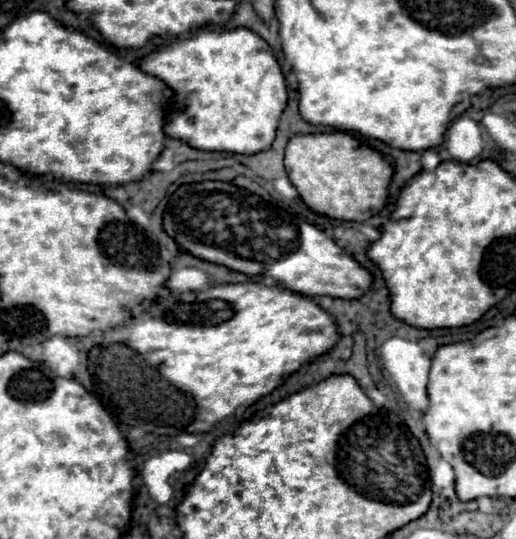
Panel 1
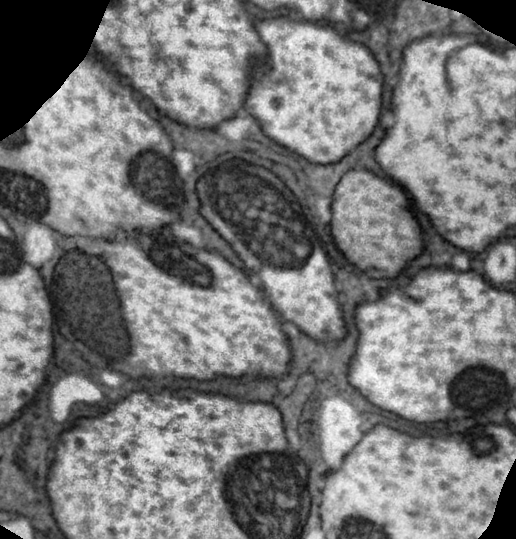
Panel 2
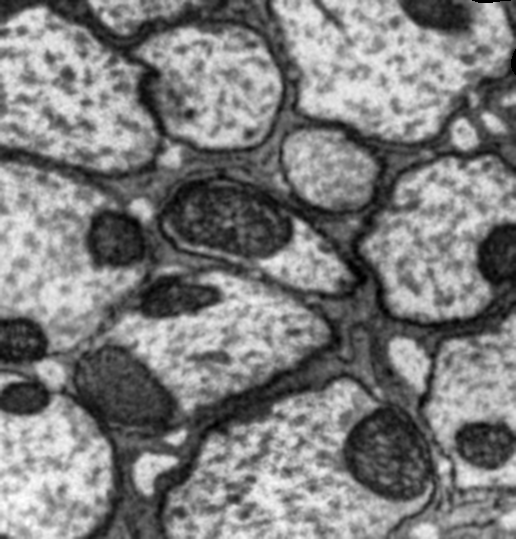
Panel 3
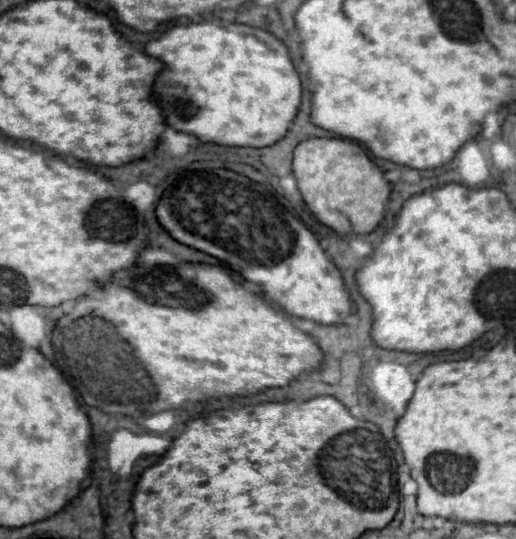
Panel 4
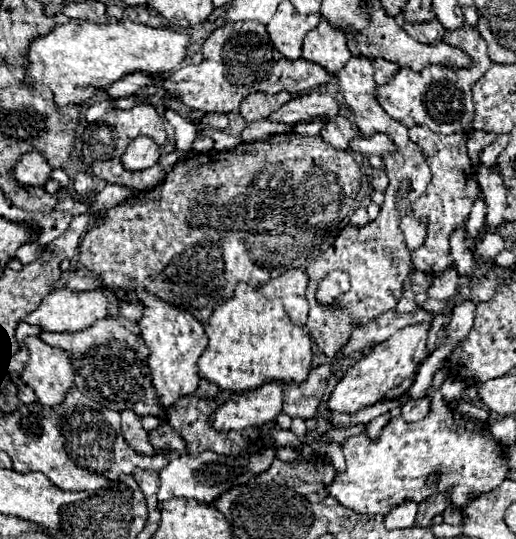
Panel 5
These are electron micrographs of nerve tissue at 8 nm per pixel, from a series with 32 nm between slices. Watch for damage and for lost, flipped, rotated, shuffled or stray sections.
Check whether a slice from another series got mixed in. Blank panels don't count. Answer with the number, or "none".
5

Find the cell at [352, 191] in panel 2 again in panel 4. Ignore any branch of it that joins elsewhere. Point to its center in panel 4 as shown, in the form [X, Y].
[336, 179]

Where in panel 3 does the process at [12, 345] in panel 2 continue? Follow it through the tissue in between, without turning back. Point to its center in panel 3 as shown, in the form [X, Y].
[41, 470]

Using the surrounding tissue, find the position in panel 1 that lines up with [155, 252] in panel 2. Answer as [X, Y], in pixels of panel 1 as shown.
[165, 315]

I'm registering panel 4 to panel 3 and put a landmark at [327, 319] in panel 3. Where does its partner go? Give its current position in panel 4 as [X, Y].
[322, 347]

